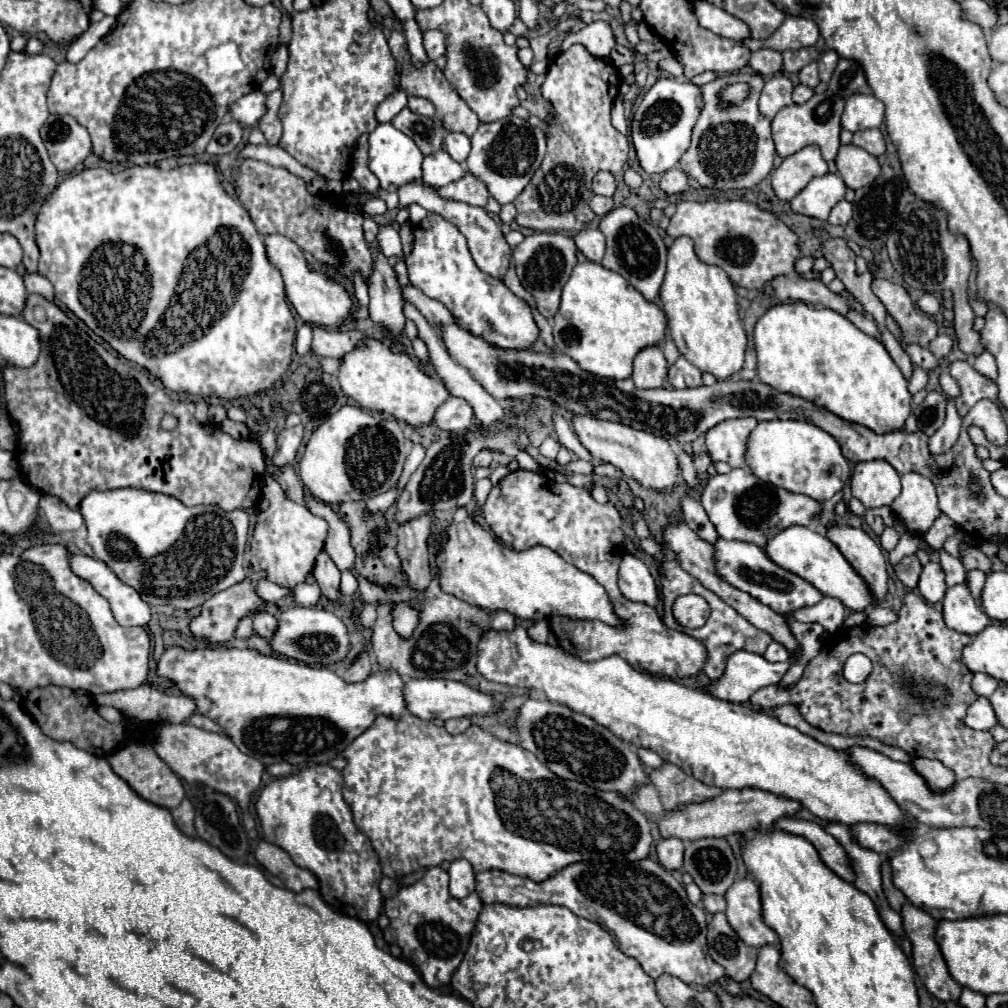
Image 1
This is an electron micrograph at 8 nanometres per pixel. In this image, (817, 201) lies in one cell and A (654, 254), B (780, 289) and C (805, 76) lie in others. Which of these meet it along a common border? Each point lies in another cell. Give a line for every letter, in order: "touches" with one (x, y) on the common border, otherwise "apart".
A: apart
B: apart
C: apart

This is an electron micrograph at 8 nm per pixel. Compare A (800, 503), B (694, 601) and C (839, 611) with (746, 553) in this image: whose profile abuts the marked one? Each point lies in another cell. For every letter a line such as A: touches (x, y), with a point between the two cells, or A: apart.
A: touches (744, 541)
B: apart
C: touches (808, 606)

